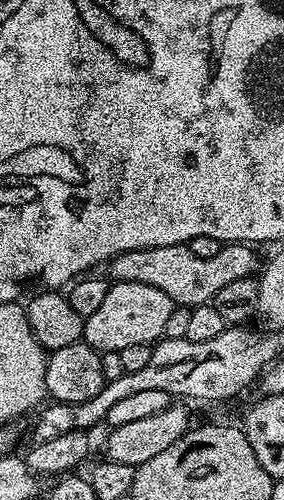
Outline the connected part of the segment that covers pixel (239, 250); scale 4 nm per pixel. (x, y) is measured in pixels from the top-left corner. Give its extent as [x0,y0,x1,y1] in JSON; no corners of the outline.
[108,242,259,308]

